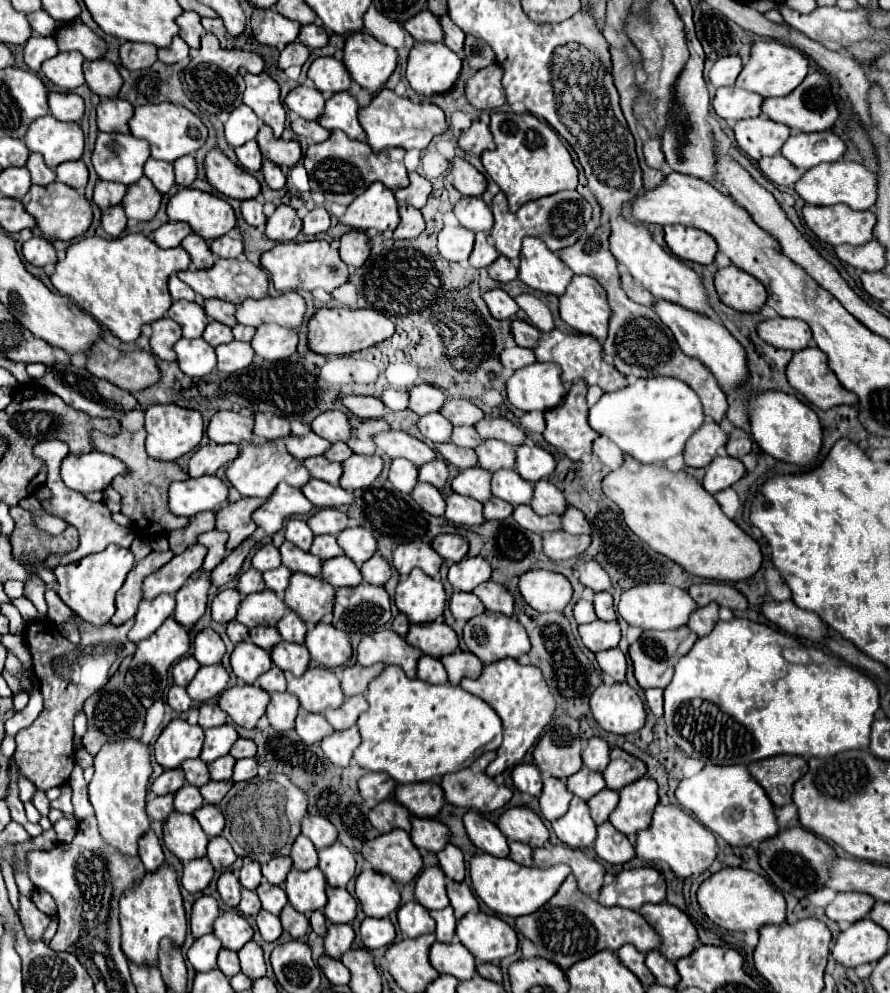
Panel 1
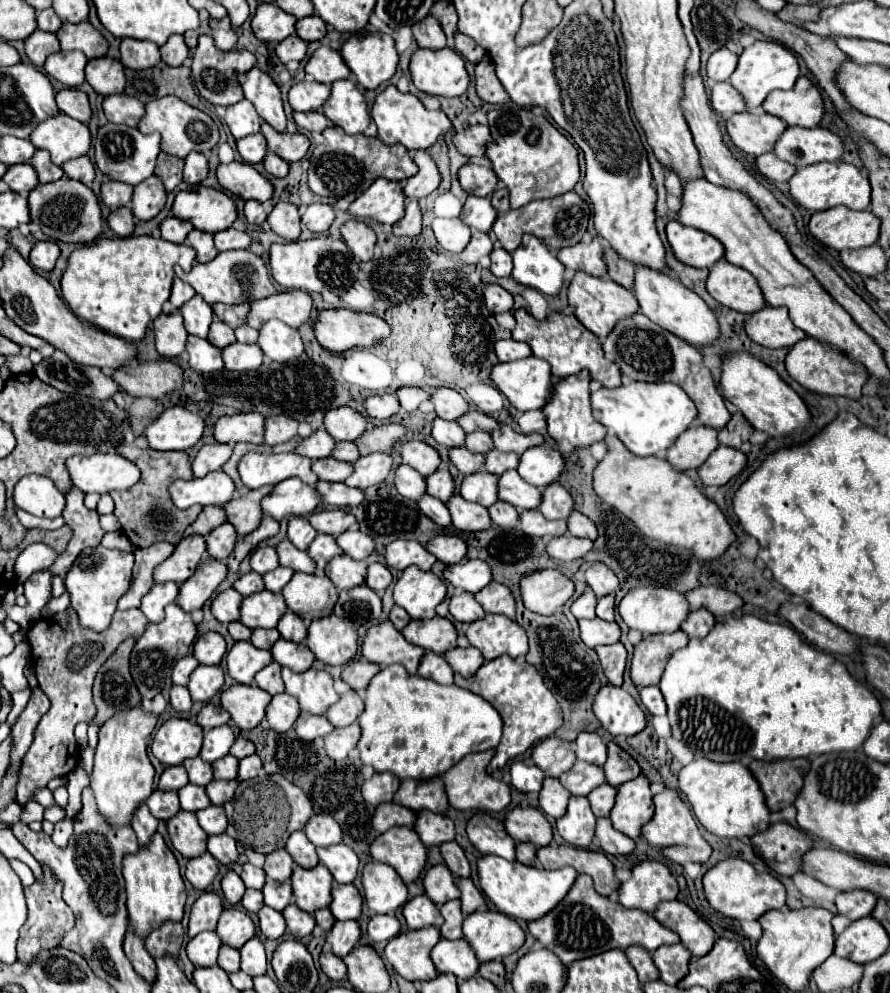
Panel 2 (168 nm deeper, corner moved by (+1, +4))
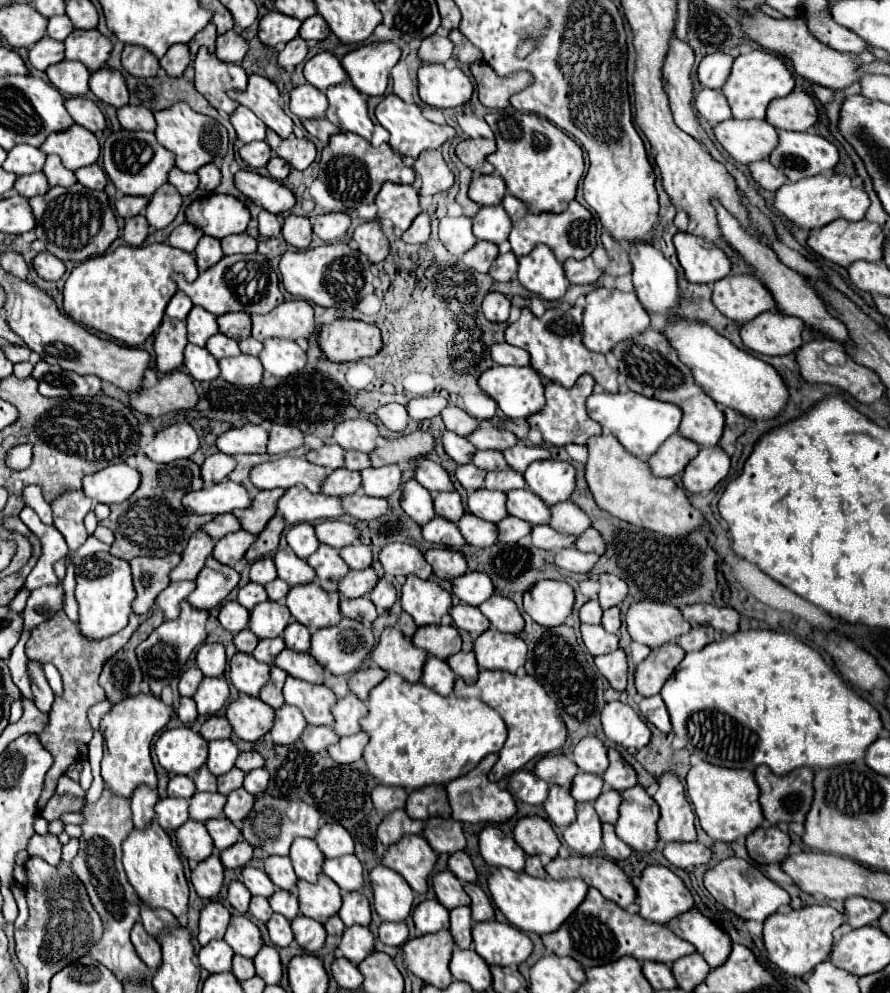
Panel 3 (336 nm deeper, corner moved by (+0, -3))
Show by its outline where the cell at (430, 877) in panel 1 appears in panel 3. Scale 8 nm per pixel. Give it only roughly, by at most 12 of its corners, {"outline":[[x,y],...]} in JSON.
{"outline":[[450,871],[432,877],[436,899],[446,909],[470,905]]}

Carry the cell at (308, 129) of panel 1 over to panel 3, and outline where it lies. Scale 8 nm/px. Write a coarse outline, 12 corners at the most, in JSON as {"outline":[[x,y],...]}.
{"outline":[[304,119],[302,125],[324,145],[330,135],[340,133],[326,119]]}

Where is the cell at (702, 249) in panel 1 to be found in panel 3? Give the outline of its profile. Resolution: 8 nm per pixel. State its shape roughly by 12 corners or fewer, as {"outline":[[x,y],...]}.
{"outline":[[678,231],[674,247],[690,283],[730,273],[728,255]]}

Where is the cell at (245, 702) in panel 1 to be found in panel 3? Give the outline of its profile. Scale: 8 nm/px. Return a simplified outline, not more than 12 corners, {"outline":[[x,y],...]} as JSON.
{"outline":[[240,695],[226,717],[240,739],[258,741],[270,731],[274,709]]}

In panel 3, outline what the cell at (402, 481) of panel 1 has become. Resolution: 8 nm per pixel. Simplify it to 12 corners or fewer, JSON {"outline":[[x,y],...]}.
{"outline":[[416,479],[402,483],[402,509],[418,525],[434,515],[430,493]]}

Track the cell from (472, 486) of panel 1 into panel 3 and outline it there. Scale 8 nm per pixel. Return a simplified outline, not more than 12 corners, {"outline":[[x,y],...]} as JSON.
{"outline":[[476,489],[468,511],[498,523],[508,515],[506,493]]}

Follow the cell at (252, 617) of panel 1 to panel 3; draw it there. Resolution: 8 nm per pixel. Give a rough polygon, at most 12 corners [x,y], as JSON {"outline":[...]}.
{"outline":[[264,601],[250,613],[258,637],[280,637],[292,615],[284,603]]}

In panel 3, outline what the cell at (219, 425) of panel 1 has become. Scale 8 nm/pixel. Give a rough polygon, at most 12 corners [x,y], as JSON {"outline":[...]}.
{"outline":[[246,423],[222,433],[216,447],[226,455],[266,453],[268,431]]}

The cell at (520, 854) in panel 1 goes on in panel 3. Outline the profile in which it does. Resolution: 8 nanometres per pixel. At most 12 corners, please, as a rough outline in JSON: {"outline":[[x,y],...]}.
{"outline":[[526,857],[526,871],[532,877],[548,877],[540,857]]}

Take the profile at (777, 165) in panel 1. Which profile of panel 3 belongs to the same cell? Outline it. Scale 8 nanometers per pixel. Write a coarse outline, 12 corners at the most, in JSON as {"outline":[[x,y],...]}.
{"outline":[[770,161],[750,165],[754,181],[778,191],[788,177]]}

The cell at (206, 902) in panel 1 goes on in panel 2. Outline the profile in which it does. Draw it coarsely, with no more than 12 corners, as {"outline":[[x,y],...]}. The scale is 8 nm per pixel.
{"outline":[[203,892],[191,906],[189,938],[215,930],[221,898]]}

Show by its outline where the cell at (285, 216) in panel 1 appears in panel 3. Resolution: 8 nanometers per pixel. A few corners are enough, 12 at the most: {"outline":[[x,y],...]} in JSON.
{"outline":[[288,215],[282,235],[292,247],[308,249],[312,225],[306,217]]}

